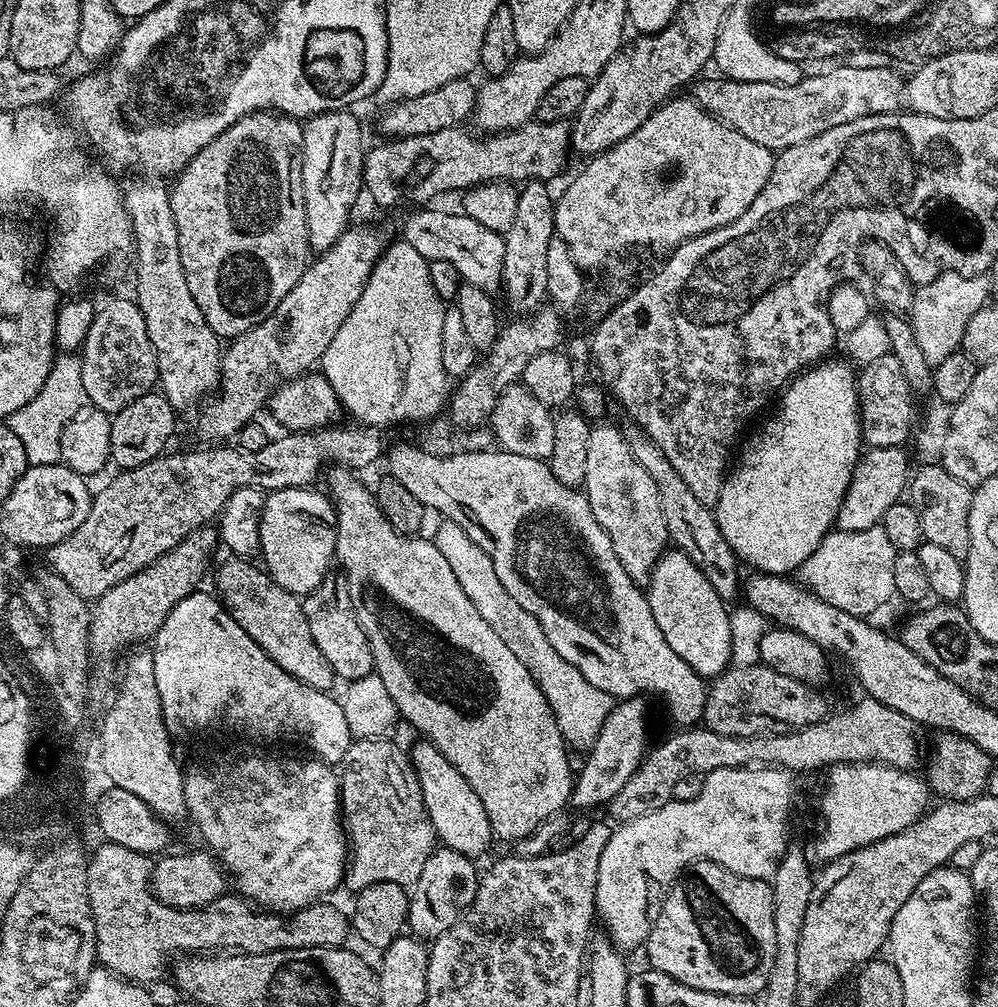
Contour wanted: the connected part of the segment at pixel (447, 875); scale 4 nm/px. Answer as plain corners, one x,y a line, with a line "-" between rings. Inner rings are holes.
443,846
426,858
426,866
422,866
422,874
418,874
416,883
410,892
408,901
407,927
411,935
431,942
454,926
460,915
474,902
474,894
480,885
481,873
476,872
477,861
466,854
458,854
458,850
450,850

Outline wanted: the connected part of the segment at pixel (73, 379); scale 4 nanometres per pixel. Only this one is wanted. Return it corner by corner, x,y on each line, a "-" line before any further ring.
71,353
57,355
47,374
46,382
40,387
39,393
32,396
30,402
11,413
8,425
14,430
22,444
31,465
50,465
60,460
60,441
63,428
67,422
84,405
87,396
82,383
80,358

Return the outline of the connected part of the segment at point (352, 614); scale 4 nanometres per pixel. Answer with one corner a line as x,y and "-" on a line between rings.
330,574
320,585
303,597
306,622
310,625
310,638
318,642
318,650
322,650
322,658
330,662
333,673
348,682
364,682
373,675
372,651
370,642
358,622
358,614
354,610
354,602
350,598
350,586
342,574

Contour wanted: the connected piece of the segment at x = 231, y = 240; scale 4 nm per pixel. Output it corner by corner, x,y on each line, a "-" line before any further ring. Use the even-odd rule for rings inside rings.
257,110
248,116
241,116
238,122
231,124
224,132
218,132
213,140
209,140
207,146
200,148
198,154
192,156
192,161
184,166
184,171
175,177
176,185
171,185
168,197
170,198
170,210
174,210
174,226
178,226
178,250
182,254
182,270
186,274
186,286
190,286
190,294
194,294
194,302
198,302
198,310
202,310
202,314
206,318
210,330
214,330
216,336
221,338
235,338
241,336
242,333
250,330
256,324
261,324
270,314
274,314
274,310
278,310
282,298
286,298
286,294
290,294
290,290
294,290
294,286
298,286
298,278
302,278
302,274
308,269
310,249
308,246
308,231
306,230
306,198
302,190
302,154
300,153
300,149
303,147
304,124
299,119
283,115
276,110

